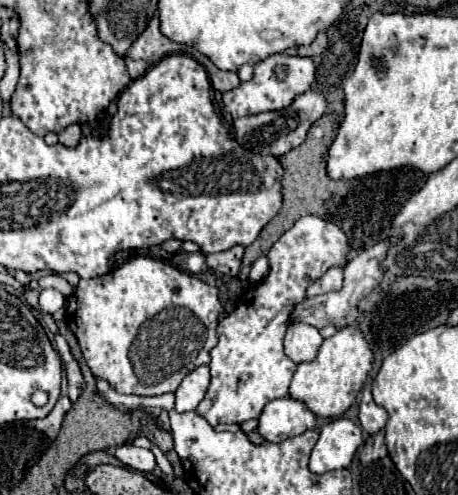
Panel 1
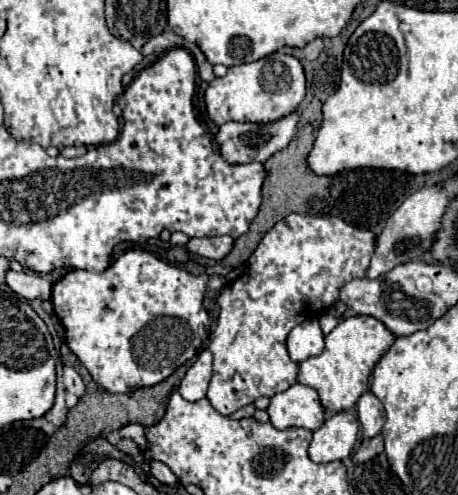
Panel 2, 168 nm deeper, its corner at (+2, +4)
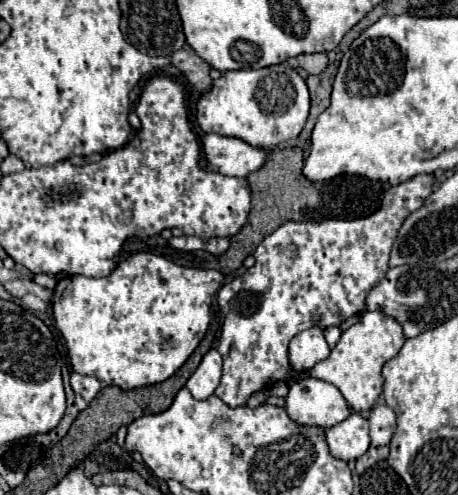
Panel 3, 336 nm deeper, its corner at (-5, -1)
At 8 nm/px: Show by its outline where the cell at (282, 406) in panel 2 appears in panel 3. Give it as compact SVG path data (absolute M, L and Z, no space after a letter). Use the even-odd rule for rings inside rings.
M310 376L290 386L286 412L298 424L320 428L332 428L352 414L336 386Z

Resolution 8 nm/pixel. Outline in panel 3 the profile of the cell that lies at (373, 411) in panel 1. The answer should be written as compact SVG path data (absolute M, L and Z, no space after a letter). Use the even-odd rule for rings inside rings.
M376 404L368 414L368 422L372 446L386 446L396 428L396 416L392 408L388 408L386 404Z

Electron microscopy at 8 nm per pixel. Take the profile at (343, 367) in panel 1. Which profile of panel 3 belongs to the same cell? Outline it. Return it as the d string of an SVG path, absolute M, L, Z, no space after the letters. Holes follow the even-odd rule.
M364 312L358 324L342 332L340 342L332 348L330 356L308 370L308 376L334 384L342 392L350 410L368 412L382 394L382 366L400 352L402 344L402 326L396 320L384 316L382 312Z

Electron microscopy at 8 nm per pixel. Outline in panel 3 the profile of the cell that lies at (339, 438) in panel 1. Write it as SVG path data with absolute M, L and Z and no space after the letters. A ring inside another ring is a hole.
M352 412L344 422L326 430L326 442L330 454L338 460L348 462L360 458L370 446L368 420L362 418L358 412Z

